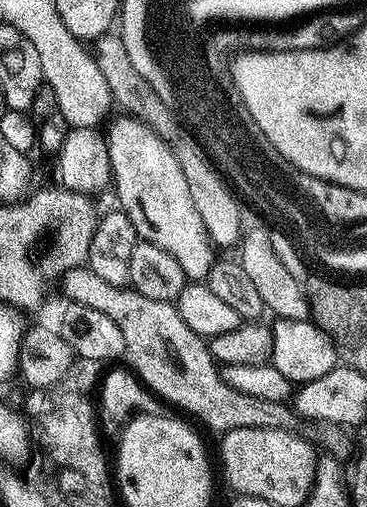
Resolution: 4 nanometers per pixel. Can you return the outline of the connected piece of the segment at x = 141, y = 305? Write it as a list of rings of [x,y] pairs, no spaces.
[[[88,266],[71,270],[60,282],[60,288],[66,291],[66,300],[88,306],[92,310],[100,310],[100,314],[108,314],[118,327],[118,335],[124,338],[126,347],[125,359],[130,359],[129,367],[136,373],[138,379],[161,398],[167,405],[175,404],[187,412],[187,417],[195,416],[206,428],[211,428],[217,434],[225,434],[241,428],[285,428],[289,429],[292,412],[283,402],[268,402],[264,398],[252,398],[252,394],[240,394],[240,390],[232,390],[228,382],[224,382],[219,365],[208,351],[208,344],[203,337],[198,336],[180,318],[177,307],[173,303],[156,298],[144,298],[144,294],[131,290],[129,287],[117,288],[104,278],[96,278],[96,274]]]

